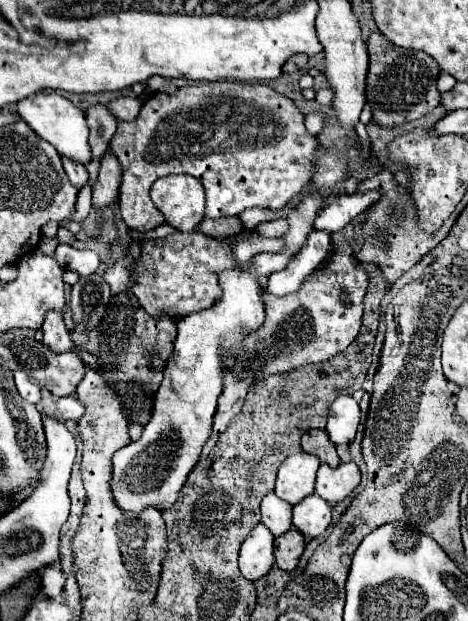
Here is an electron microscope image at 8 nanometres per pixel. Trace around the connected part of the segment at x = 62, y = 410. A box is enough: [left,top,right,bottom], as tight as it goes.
[56,395,86,421]

